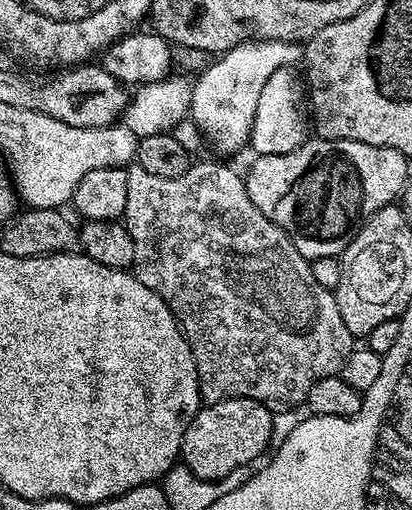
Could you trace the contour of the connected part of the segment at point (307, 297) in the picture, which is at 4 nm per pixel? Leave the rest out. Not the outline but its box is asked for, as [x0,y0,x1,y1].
[122,163,354,413]

